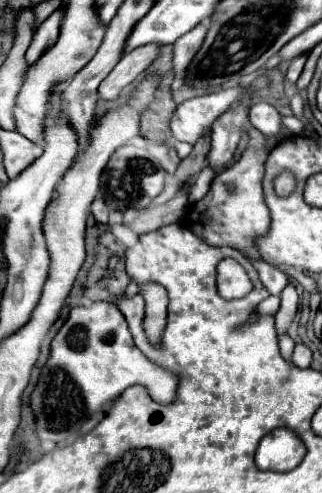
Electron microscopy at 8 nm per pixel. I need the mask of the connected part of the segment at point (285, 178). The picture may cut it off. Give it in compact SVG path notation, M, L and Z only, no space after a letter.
M284 173L284 175L280 175L276 181L274 181L274 185L276 185L276 191L280 193L280 195L288 195L292 189L294 189L294 177L292 175L288 175L288 173Z

